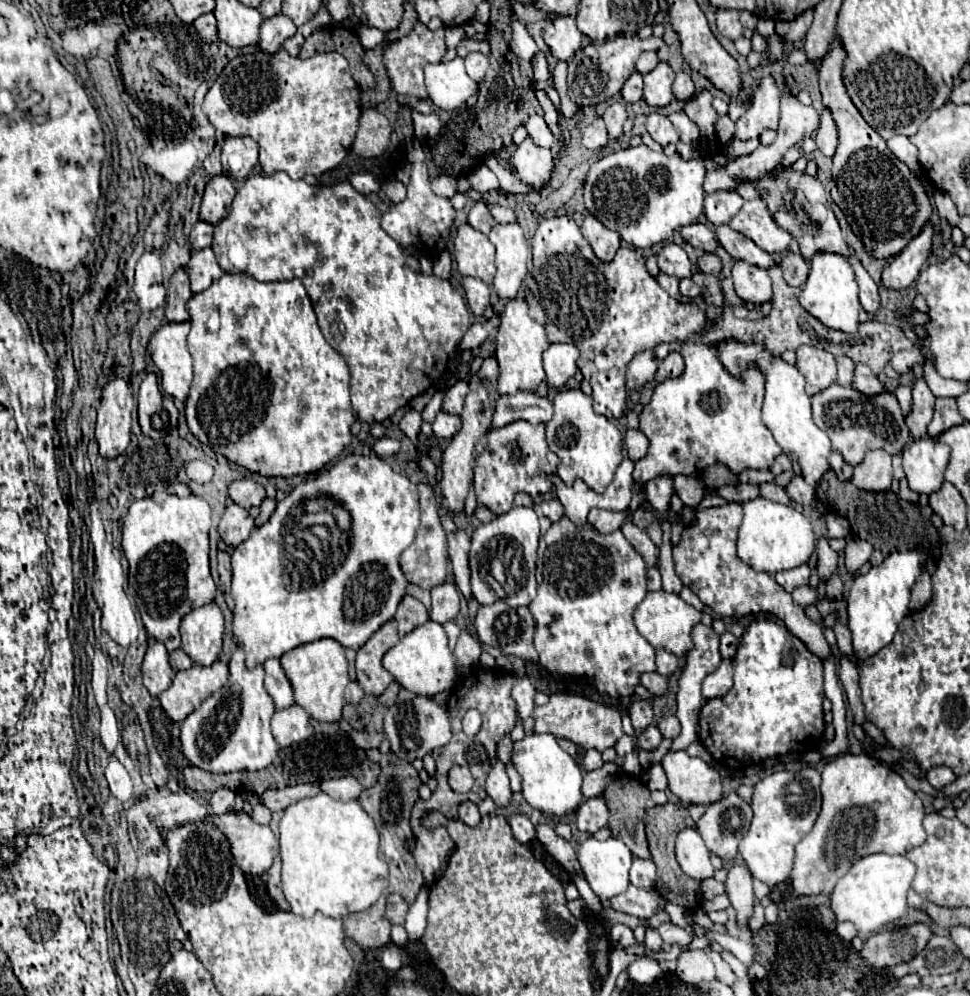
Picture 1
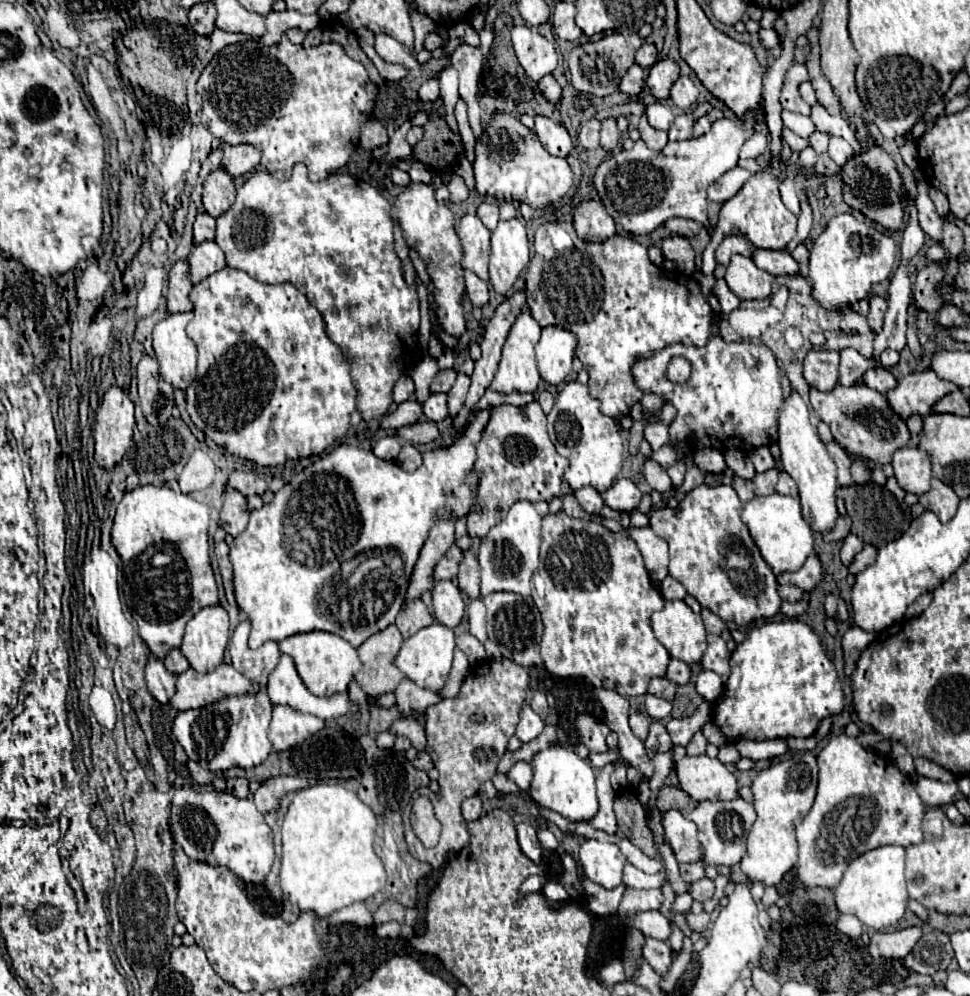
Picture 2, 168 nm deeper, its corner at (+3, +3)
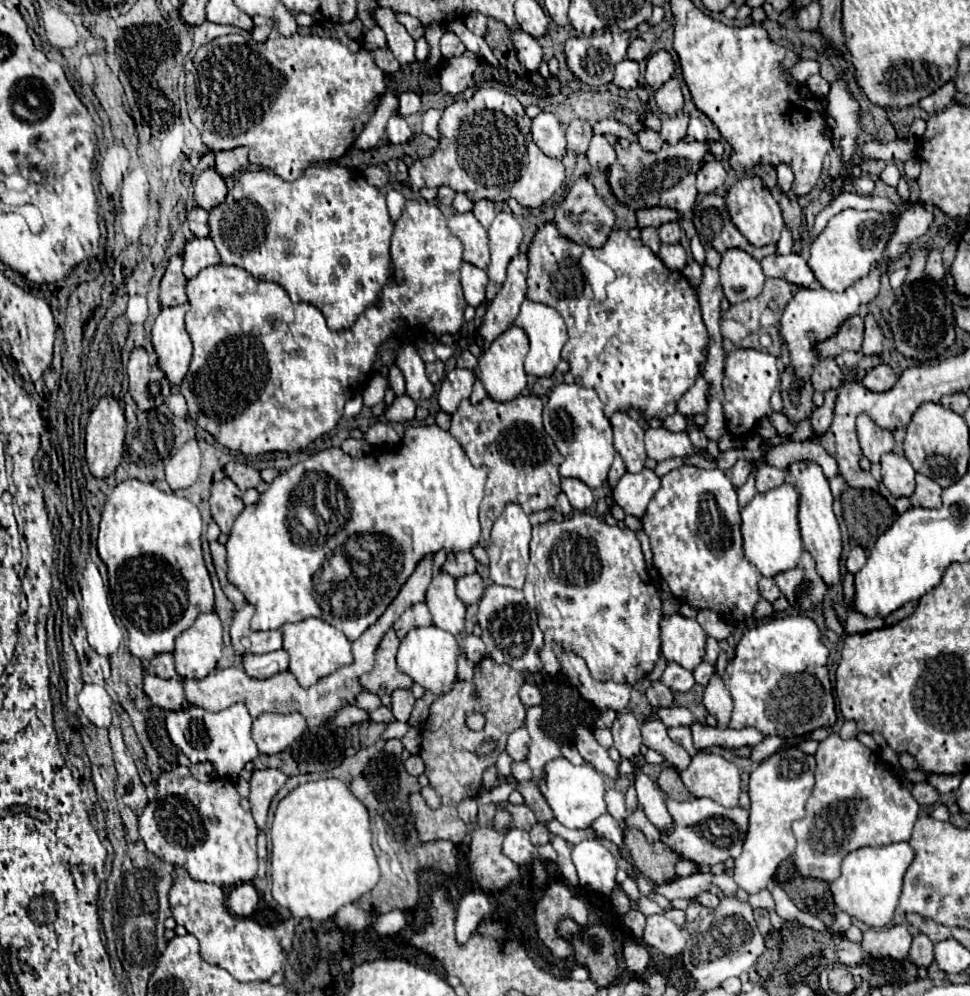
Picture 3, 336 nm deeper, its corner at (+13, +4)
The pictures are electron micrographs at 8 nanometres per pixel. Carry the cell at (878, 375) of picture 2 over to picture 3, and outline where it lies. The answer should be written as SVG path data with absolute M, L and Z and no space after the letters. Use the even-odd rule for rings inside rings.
M880 363L866 373L866 377L862 379L862 385L868 387L870 391L888 391L896 381L898 381L898 375L892 371L892 367L886 363Z

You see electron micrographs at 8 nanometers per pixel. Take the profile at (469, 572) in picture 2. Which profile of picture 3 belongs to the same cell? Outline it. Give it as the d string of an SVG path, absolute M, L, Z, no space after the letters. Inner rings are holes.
M472 573L472 575L464 575L464 577L456 579L456 593L466 605L478 603L484 595L484 583L482 583L480 575Z

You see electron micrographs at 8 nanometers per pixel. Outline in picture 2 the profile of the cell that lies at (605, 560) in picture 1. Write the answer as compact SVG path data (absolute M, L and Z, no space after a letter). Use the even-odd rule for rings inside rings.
M564 512L548 514L542 518L540 566L532 576L532 584L532 600L544 622L540 654L550 674L586 678L592 686L616 690L620 696L642 696L652 676L666 674L670 654L650 628L650 614L662 608L664 600L654 588L642 554L630 536L614 534L596 522L576 520Z

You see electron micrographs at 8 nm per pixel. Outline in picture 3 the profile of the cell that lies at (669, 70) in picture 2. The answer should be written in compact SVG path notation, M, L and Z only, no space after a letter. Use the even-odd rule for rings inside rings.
M660 49L648 57L644 77L646 77L646 83L656 91L656 87L662 87L668 79L674 77L674 71L676 71L676 63L672 55Z

